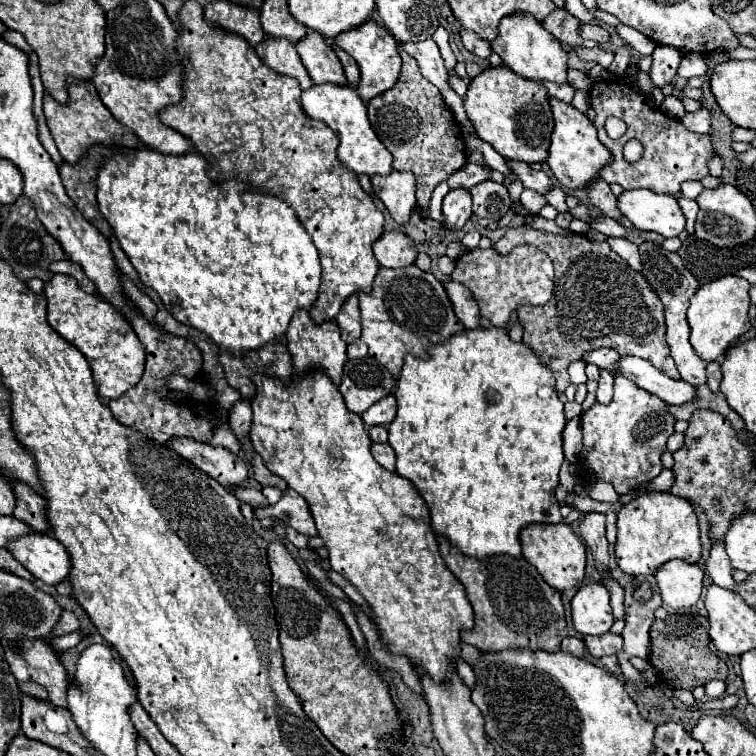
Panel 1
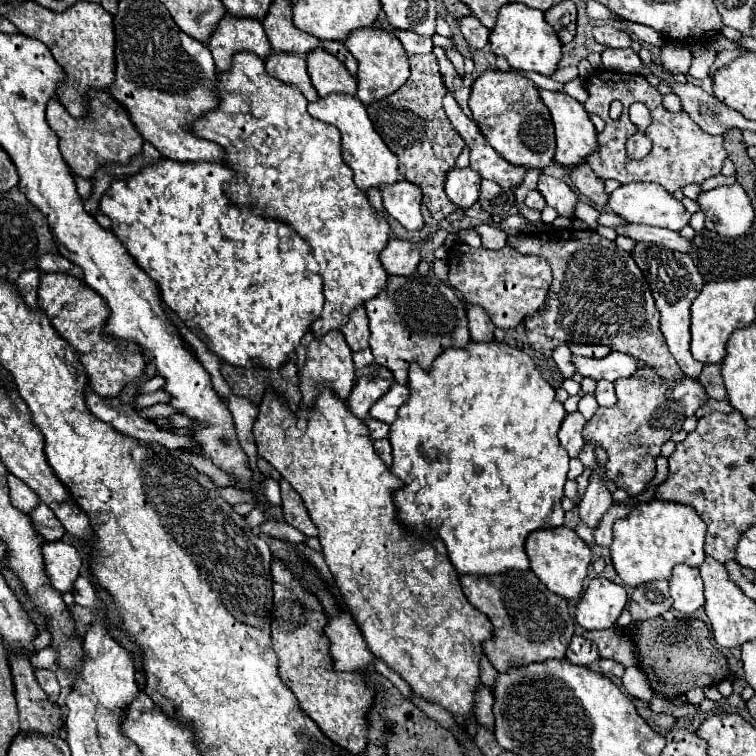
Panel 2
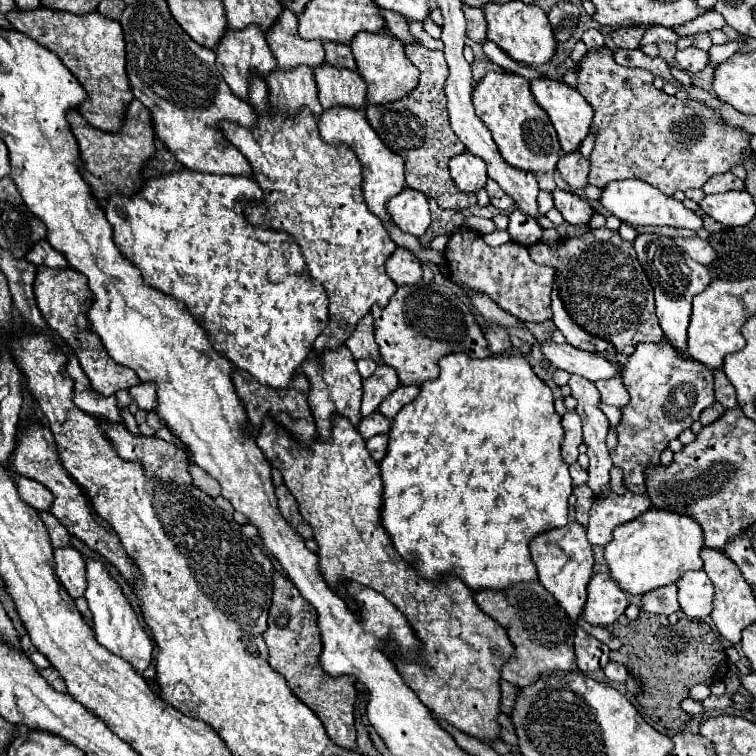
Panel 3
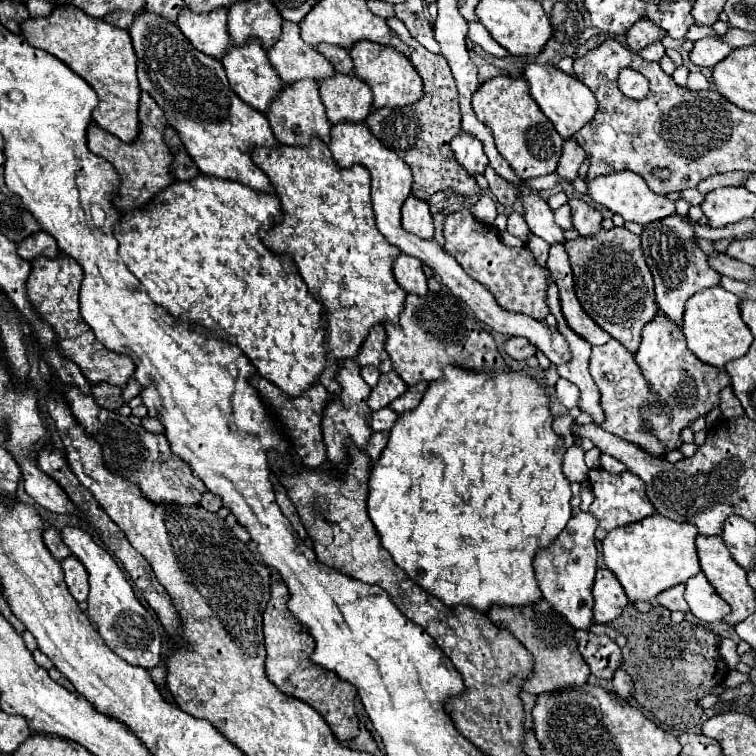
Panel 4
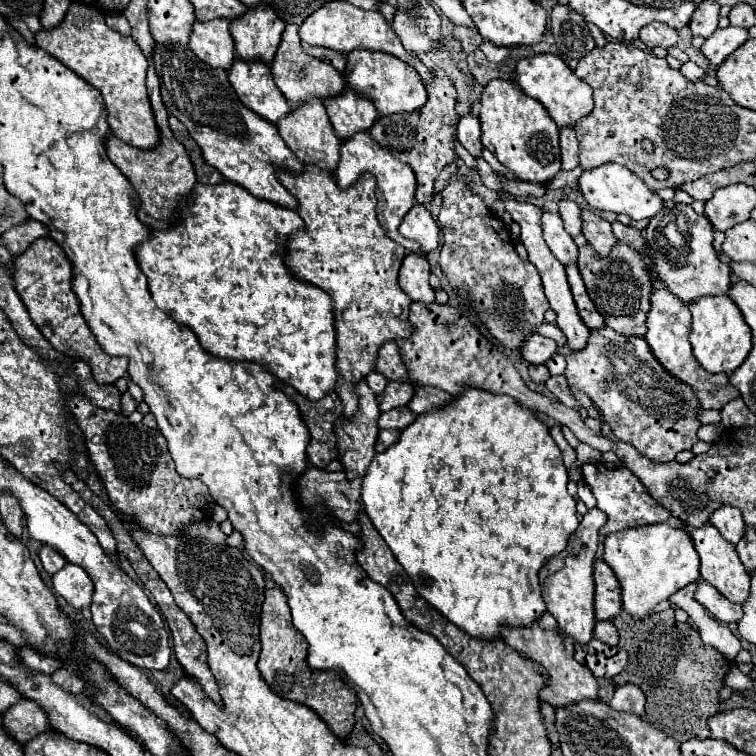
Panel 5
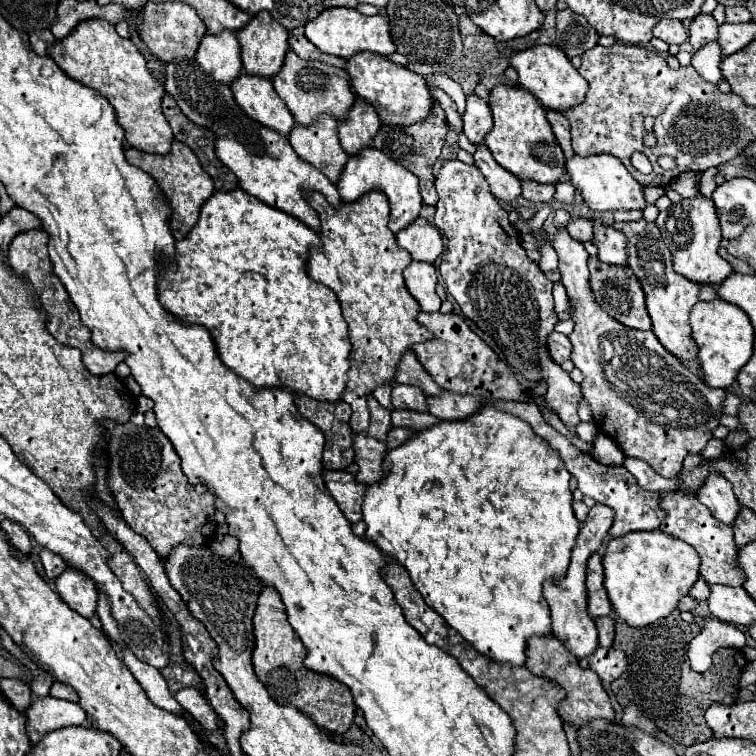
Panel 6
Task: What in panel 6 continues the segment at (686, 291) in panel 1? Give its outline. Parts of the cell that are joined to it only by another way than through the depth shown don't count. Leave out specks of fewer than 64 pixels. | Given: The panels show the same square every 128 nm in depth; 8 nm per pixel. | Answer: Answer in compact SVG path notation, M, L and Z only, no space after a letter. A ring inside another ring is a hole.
M696 194L694 198L682 198L678 204L672 204L668 210L660 212L656 220L664 240L668 240L668 248L674 256L674 270L694 282L710 282L720 284L730 272L732 266L718 254L720 248L720 224L716 216L716 206L704 194Z

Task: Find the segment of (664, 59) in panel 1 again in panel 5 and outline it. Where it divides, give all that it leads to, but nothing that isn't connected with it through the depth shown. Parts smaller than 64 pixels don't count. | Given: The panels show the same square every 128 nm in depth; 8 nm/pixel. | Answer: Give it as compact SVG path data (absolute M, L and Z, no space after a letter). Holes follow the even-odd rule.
M728 26L728 28L718 28L714 32L714 36L710 36L704 46L700 48L702 54L710 60L710 64L720 66L734 50L738 50L746 40L748 40L748 30L746 28L736 28L736 26Z

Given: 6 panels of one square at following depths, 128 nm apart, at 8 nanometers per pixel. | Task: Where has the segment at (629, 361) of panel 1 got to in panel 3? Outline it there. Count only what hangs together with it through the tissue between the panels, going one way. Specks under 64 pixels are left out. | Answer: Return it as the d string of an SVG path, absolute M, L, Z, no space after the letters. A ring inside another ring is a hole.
M552 340L540 342L540 350L544 358L552 364L552 368L562 368L570 374L580 374L592 382L610 378L616 374L616 366L594 352L586 352L574 348L572 344L556 344Z

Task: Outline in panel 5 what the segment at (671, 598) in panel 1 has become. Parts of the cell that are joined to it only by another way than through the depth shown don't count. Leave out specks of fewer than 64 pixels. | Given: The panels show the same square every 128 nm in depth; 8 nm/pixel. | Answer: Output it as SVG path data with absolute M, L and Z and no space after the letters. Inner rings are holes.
M698 580L696 600L700 600L704 604L704 608L720 622L730 624L730 622L738 622L744 616L740 604L728 602L724 596L720 596L720 592L716 592L716 588L712 588L704 580Z

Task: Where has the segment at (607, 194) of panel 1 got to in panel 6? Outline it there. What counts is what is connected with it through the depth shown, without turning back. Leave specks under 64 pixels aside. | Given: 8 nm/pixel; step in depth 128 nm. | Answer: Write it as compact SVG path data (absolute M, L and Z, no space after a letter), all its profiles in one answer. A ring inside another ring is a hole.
M546 110L546 118L548 118L548 122L554 130L554 136L556 136L558 144L564 150L564 156L570 158L574 154L574 150L570 146L570 124L568 124L568 120L564 118L562 112L556 112L556 110Z

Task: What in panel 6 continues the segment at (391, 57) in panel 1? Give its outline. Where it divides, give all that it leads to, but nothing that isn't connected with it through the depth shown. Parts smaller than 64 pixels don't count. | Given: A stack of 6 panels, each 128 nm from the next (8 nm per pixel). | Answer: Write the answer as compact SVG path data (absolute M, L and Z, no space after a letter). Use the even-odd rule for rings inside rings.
M370 52L354 54L346 62L346 72L350 74L356 96L368 100L368 104L372 104L376 108L376 112L384 124L410 126L410 124L416 124L418 120L424 120L428 116L428 112L432 110L434 100L432 100L426 80L422 76L410 72L408 68L386 60L380 54L370 54Z

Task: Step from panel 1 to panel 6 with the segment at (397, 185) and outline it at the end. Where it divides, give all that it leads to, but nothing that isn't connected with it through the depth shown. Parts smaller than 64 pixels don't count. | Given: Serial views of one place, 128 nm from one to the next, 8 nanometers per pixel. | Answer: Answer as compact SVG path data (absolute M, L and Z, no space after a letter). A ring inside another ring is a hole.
M418 218L408 228L400 230L396 234L396 240L398 246L408 250L414 260L434 264L442 254L442 234L424 218Z

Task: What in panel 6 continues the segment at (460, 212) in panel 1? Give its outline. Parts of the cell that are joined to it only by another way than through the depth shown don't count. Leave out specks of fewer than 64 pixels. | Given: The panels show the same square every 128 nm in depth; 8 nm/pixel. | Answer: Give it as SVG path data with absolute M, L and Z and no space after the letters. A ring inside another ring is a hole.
M470 94L462 120L464 120L464 134L468 136L468 140L474 144L482 142L484 136L492 130L492 110L488 100Z

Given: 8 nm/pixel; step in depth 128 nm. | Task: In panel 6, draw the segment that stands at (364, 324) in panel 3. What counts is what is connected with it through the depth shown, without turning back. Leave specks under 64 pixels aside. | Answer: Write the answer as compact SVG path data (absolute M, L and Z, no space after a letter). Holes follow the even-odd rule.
M410 350L402 356L400 360L400 368L396 374L396 380L400 384L412 384L412 386L420 386L424 390L426 396L440 396L440 386L432 380L432 376L424 370L424 366L418 362L416 354Z

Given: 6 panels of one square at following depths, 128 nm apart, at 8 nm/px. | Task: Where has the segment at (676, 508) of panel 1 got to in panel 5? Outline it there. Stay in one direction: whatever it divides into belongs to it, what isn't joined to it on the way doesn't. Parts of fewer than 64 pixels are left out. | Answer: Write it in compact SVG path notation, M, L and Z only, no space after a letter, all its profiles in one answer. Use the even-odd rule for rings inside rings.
M666 522L608 534L604 540L604 562L620 582L622 608L638 620L652 616L662 600L700 578L700 560L690 536L684 528Z

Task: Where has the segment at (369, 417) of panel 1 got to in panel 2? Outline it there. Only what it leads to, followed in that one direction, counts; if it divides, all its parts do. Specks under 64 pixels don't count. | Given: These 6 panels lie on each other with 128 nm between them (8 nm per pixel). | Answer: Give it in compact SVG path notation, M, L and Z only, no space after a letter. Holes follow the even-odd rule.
M394 384L372 408L370 408L370 416L376 420L384 420L386 424L392 424L396 420L396 412L402 404L408 402L410 390L408 386L402 384Z

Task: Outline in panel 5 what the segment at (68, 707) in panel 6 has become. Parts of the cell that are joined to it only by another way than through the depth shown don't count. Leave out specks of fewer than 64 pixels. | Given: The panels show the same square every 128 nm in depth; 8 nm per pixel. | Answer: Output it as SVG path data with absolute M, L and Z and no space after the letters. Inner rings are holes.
M22 698L18 704L4 712L4 726L20 744L26 744L40 732L46 732L50 728L50 720L34 700Z

